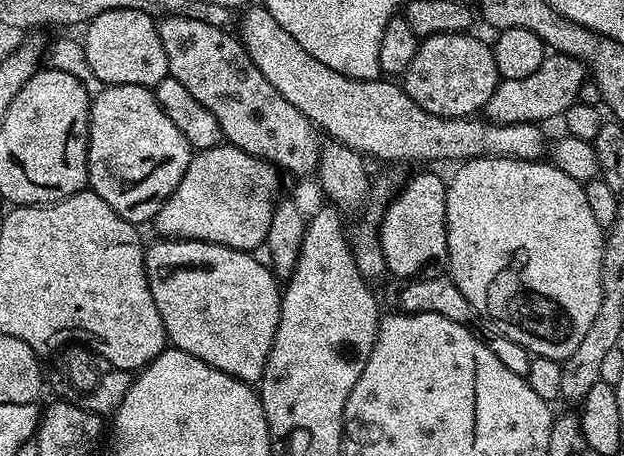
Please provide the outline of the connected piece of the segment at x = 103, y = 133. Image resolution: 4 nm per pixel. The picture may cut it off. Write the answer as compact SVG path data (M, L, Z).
M107 85L91 100L91 120L87 123L87 181L122 219L130 223L150 224L161 205L177 189L189 165L193 149L181 137L181 129L165 117L165 109L157 101L154 90L141 85Z

